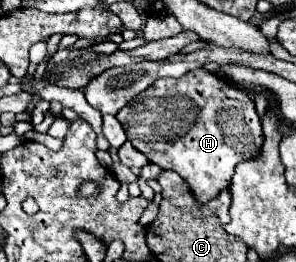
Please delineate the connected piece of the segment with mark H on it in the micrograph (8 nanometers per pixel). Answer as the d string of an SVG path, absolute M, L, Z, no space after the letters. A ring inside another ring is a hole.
M206 69L188 71L180 79L156 79L146 91L142 91L128 105L124 105L116 117L122 123L128 141L140 153L144 153L150 163L156 163L160 169L166 171L176 171L188 183L194 199L200 205L216 199L224 189L228 189L234 167L242 161L256 159L264 143L260 117L256 115L250 93L226 83L226 79Z

